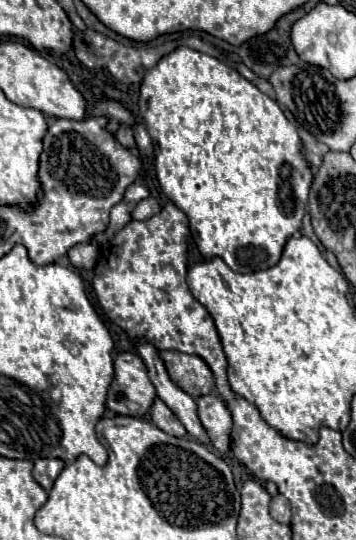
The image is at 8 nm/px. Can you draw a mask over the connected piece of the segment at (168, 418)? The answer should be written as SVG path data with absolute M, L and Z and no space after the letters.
M155 399L153 407L151 407L151 421L161 431L167 431L167 435L175 435L175 437L185 437L187 435L185 427L179 423L179 419L173 415L173 411L161 399Z

